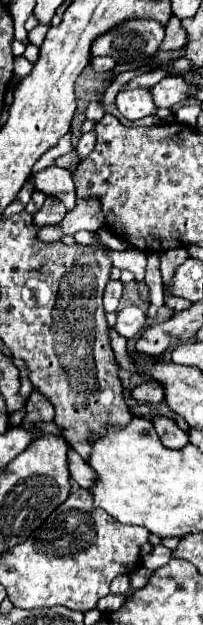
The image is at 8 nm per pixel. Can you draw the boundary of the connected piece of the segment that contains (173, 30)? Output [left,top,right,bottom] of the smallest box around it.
[158,18,186,51]

